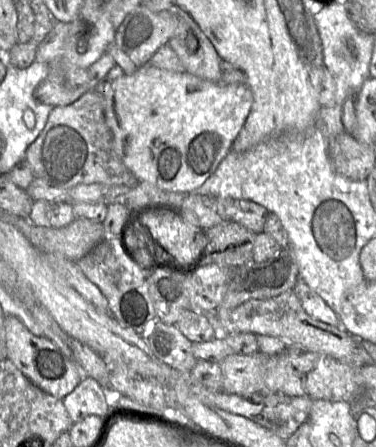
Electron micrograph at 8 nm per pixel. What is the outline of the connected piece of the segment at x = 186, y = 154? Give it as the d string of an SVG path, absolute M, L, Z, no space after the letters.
M146 64L134 73L112 81L104 94L104 113L116 154L139 181L149 182L166 191L190 193L226 157L250 113L252 103L252 92L246 84L211 82L185 71L170 71Z

